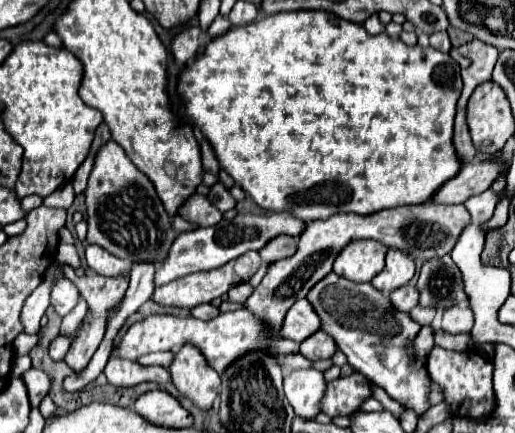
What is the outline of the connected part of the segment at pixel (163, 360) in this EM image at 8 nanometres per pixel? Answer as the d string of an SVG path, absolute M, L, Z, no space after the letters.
M158 352L158 354L148 354L148 356L144 356L144 358L140 360L140 364L158 364L158 366L170 368L172 358L174 358L174 352Z

